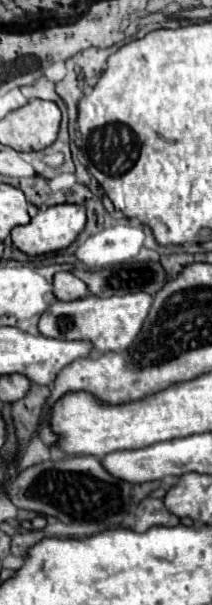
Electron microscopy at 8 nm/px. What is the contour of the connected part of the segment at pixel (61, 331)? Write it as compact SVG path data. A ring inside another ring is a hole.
M133 292L123 296L99 298L99 296L85 296L71 302L55 300L39 320L39 332L49 338L63 338L63 340L89 340L95 344L97 352L123 352L131 346L135 336L139 334L147 312L153 304L153 296L147 292Z

